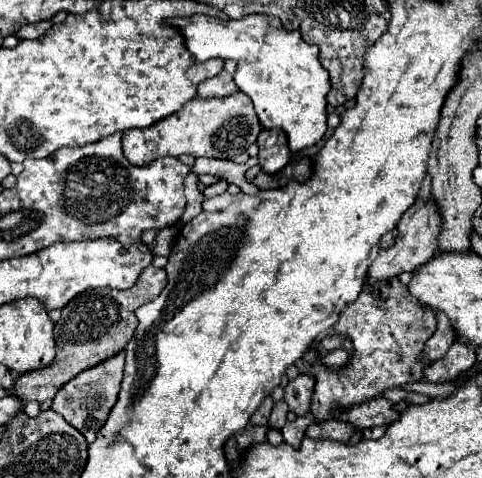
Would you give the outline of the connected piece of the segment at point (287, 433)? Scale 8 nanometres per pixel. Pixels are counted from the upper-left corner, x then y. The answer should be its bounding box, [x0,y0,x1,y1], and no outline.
[282,413,316,449]

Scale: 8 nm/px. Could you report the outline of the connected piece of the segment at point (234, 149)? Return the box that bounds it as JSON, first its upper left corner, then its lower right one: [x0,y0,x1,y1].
[122,93,262,165]

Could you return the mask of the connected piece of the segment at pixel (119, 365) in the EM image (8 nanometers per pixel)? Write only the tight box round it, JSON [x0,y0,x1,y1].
[52,353,124,443]

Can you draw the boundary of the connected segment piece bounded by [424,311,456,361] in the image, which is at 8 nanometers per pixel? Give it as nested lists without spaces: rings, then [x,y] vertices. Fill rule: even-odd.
[[[440,311],[434,312],[437,318],[436,333],[426,341],[426,349],[424,349],[424,359],[430,359],[430,361],[444,357],[456,339],[448,317]]]

